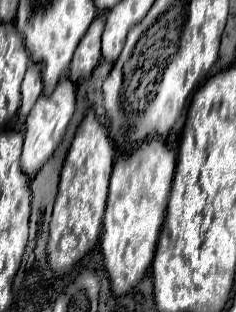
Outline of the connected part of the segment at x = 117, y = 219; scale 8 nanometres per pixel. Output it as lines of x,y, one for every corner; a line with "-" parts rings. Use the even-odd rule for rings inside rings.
162,139
146,141
142,149
134,149
130,157
120,155
114,163
100,247
110,275
112,291
116,295
124,295
134,289
134,285
142,281
152,265
160,227
166,215
174,169
176,151
170,149

